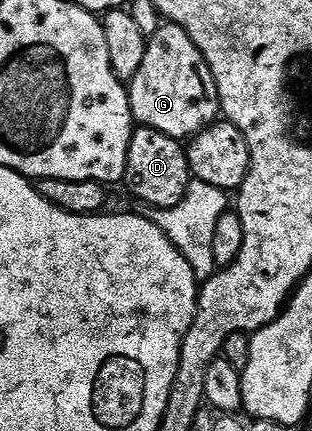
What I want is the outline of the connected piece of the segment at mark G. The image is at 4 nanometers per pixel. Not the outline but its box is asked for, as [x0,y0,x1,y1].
[127,23,222,142]

